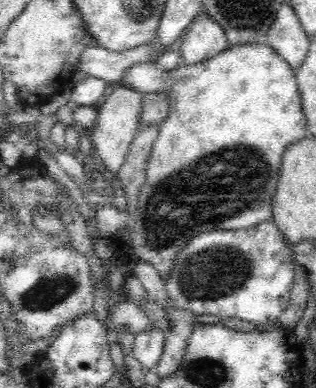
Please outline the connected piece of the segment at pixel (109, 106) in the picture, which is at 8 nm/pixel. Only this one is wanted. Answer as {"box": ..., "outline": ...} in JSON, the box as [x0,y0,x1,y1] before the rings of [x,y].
{"box":[90,86,144,172],"outline":[[[118,86],[110,96],[104,98],[104,102],[98,106],[98,122],[94,126],[94,130],[90,132],[90,140],[94,144],[96,154],[102,158],[102,162],[106,164],[106,170],[110,168],[112,172],[118,172],[118,168],[122,166],[130,144],[134,142],[134,136],[140,130],[140,116],[142,116],[142,98],[144,92],[138,92],[134,88],[124,88]]]}

